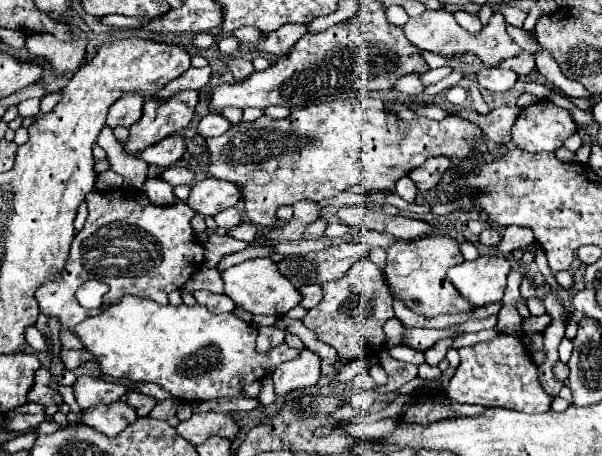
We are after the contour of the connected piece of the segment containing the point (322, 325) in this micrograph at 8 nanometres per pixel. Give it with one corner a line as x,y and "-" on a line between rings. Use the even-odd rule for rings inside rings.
370,261
356,263
346,277
324,283
324,299
308,311
302,323
312,329
320,341
334,347
340,359
370,359
380,355
386,337
382,325
394,317
392,295
384,283
380,269

